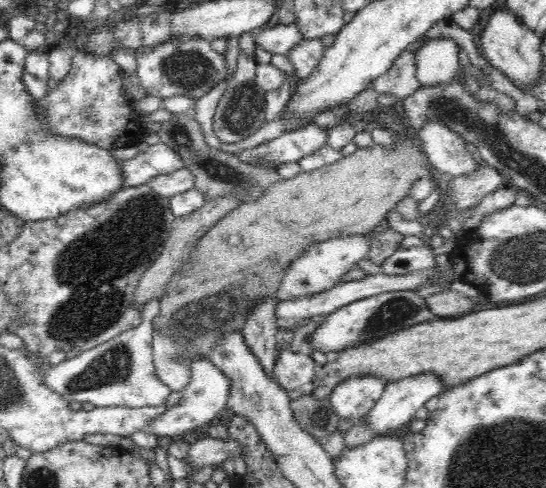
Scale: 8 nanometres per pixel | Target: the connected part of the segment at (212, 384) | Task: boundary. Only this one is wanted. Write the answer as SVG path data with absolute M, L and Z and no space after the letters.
M199 358L191 362L191 382L182 391L183 395L177 405L168 408L161 416L151 422L151 433L179 439L185 432L201 431L216 421L221 410L227 407L230 379L207 359Z

